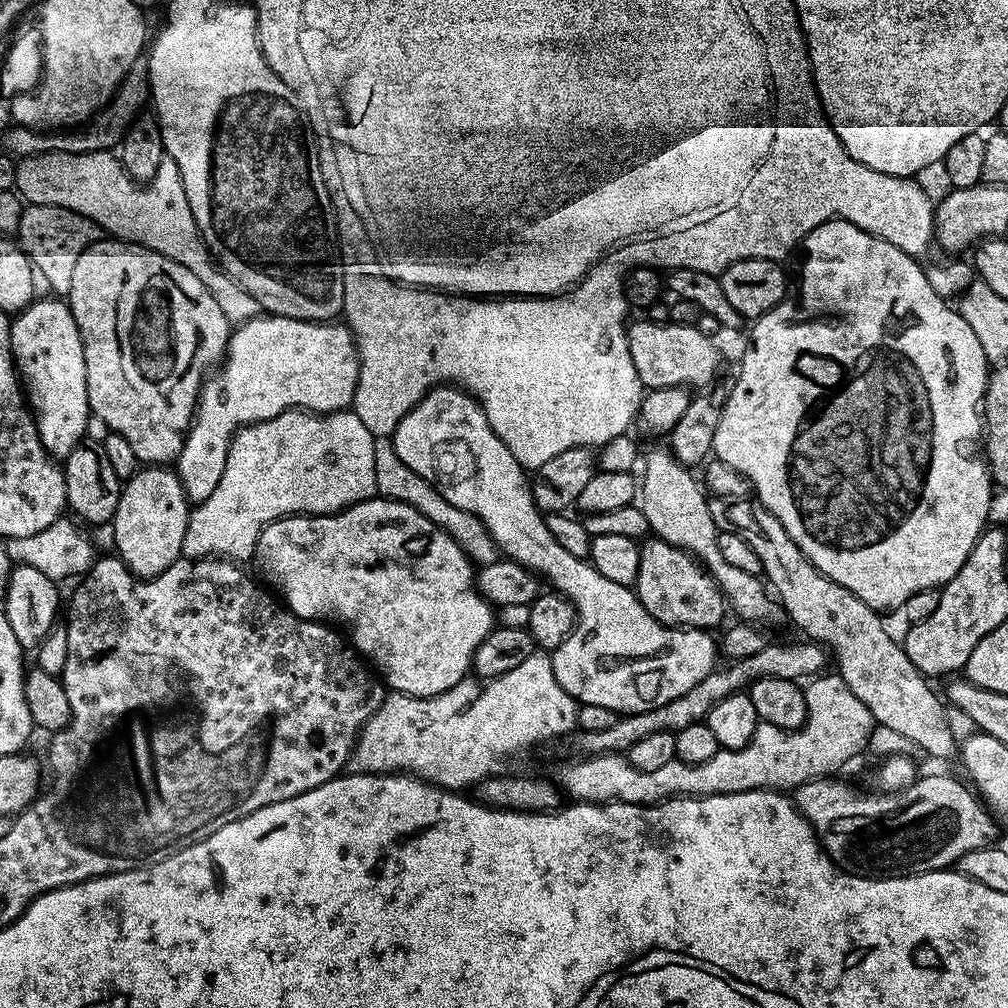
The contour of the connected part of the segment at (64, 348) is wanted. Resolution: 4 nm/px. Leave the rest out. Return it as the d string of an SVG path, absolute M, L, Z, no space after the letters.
M36 298L28 307L15 313L8 333L12 358L28 407L36 417L36 429L42 438L42 446L54 458L69 456L85 439L87 418L90 415L86 394L86 358L82 350L80 331L74 322L74 314L63 299Z

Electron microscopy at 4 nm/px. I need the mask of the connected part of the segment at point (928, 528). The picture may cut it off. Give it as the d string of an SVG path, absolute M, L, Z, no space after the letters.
M834 219L810 230L810 234L800 241L795 256L796 269L790 272L784 299L753 323L756 325L752 328L752 341L744 352L740 377L732 393L727 393L718 431L714 433L712 451L715 459L726 462L726 466L734 466L738 474L747 478L755 499L766 506L782 526L786 526L786 534L794 538L798 550L802 550L802 554L806 554L808 561L826 574L826 578L838 582L838 586L846 586L846 590L862 598L866 606L877 610L900 610L906 598L918 594L918 590L948 584L968 560L970 550L988 524L994 481L985 457L978 454L978 441L982 436L981 408L990 362L986 350L982 350L982 342L978 342L966 318L962 318L953 305L951 308L945 297L934 294L929 273L920 269L921 261L898 250L898 246L850 222Z

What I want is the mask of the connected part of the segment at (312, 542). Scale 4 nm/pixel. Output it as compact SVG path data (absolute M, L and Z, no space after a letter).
M373 498L343 508L335 515L284 516L280 520L270 522L262 530L256 543L254 564L260 567L259 575L263 583L275 589L279 599L298 618L327 622L332 626L345 624L348 627L347 635L350 637L352 647L379 673L385 685L396 694L430 697L450 690L459 680L469 675L472 656L478 650L478 646L482 646L482 642L491 634L494 627L493 605L480 595L480 590L476 587L474 564L467 553L460 548L458 542L449 533L444 532L430 518L400 500Z

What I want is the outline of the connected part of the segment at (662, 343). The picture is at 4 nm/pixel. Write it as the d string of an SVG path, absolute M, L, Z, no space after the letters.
M647 318L634 320L626 328L628 349L634 370L638 370L638 378L645 389L682 387L700 390L708 386L703 384L708 384L715 378L716 371L720 368L720 352L716 349L717 341L713 337L702 334L702 330L691 323L659 324L650 322Z

